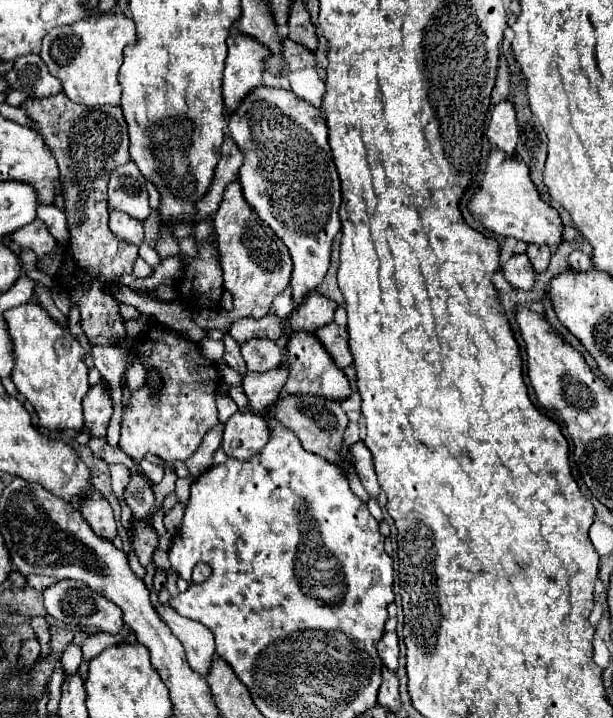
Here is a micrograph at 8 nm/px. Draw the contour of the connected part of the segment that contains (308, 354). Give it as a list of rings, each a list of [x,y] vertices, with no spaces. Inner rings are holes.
[[[304,330],[292,332],[286,338],[284,346],[286,346],[284,364],[288,368],[288,380],[284,384],[284,390],[280,392],[280,398],[286,398],[290,394],[302,394],[302,396],[314,396],[316,394],[316,396],[326,398],[326,400],[342,402],[352,394],[352,388],[350,388],[346,374],[334,364],[332,356],[324,350],[322,342],[314,334],[308,334]]]

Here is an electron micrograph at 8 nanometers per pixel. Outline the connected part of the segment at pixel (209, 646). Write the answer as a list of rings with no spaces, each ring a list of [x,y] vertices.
[[[156,606],[158,614],[162,614],[164,622],[172,630],[172,634],[182,642],[186,650],[186,660],[194,672],[200,676],[208,676],[210,664],[214,660],[214,638],[212,632],[208,632],[200,622],[192,622],[176,610],[166,606]]]

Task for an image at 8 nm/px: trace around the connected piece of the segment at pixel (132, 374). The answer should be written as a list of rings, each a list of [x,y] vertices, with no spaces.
[[[130,358],[130,366],[128,366],[128,370],[126,370],[128,388],[130,388],[130,390],[136,390],[136,386],[142,386],[142,384],[144,384],[144,378],[146,378],[144,366],[140,366],[140,364],[136,362],[136,358]]]

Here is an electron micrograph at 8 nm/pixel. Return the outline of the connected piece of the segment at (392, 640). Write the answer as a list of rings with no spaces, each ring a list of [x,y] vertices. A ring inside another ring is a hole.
[[[384,632],[376,648],[384,666],[388,666],[388,670],[394,672],[398,668],[398,636],[394,632]]]

